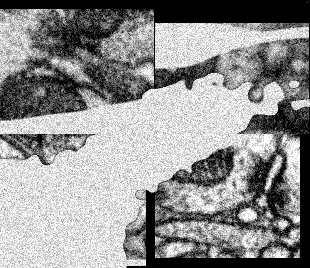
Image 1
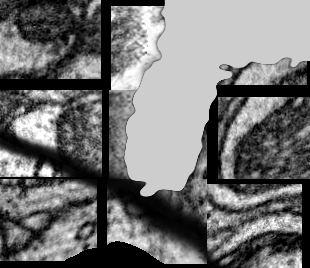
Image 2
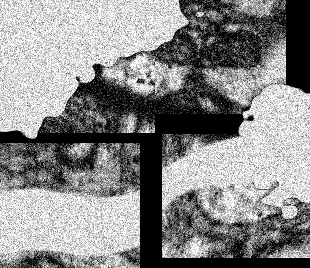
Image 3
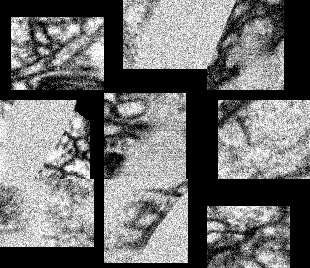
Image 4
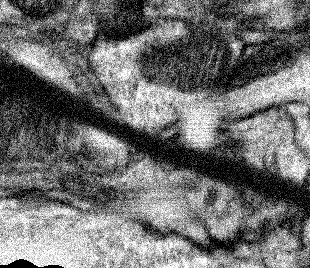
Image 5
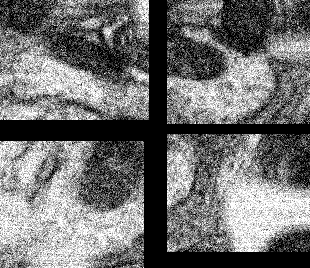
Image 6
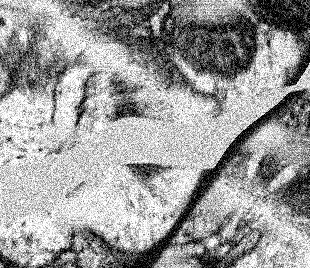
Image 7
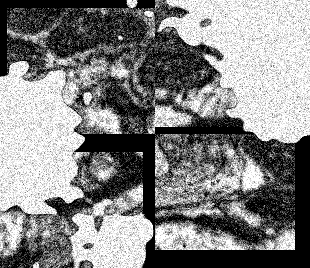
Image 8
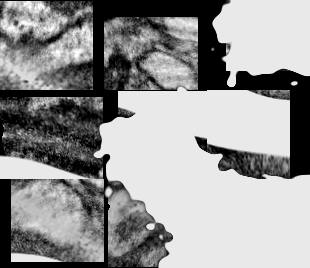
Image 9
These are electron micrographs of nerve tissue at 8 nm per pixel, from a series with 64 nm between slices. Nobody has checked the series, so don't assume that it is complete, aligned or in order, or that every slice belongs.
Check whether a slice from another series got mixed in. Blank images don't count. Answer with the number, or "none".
4

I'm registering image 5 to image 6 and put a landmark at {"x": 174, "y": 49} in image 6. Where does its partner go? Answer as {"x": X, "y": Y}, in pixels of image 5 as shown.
{"x": 183, "y": 54}

